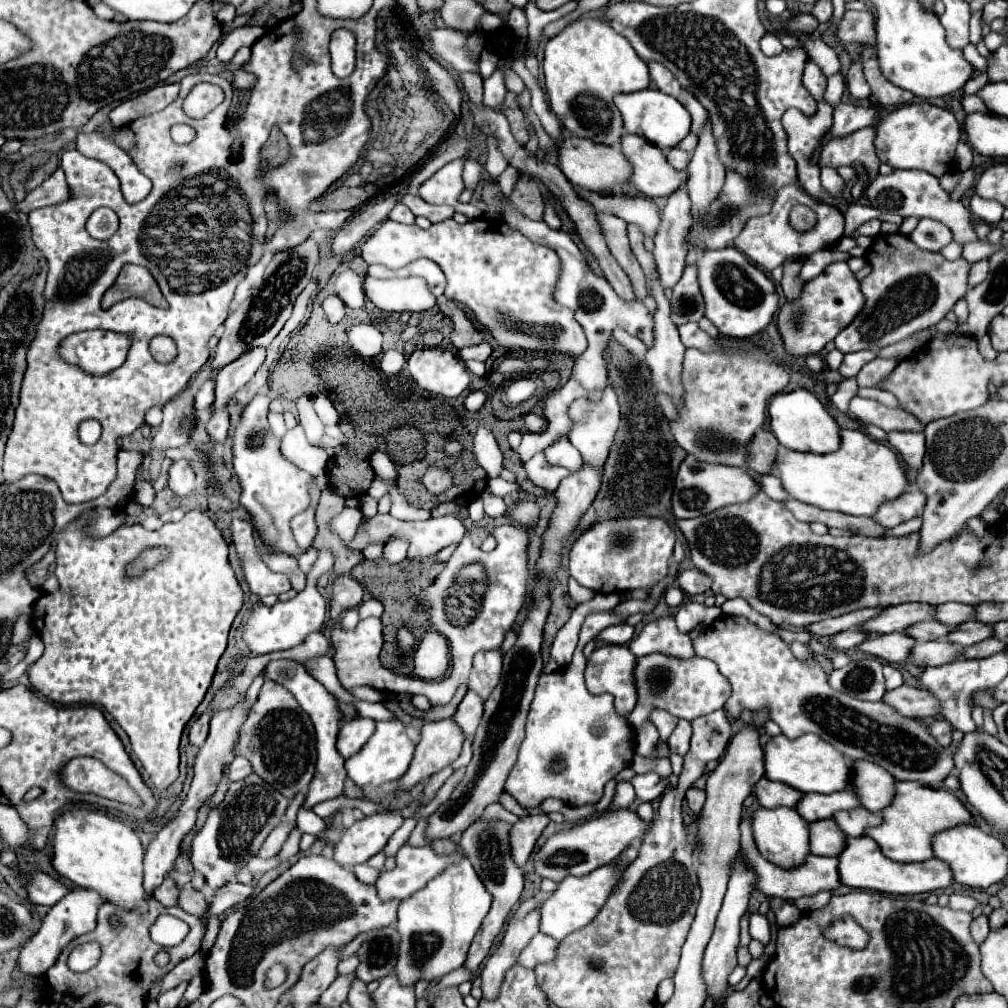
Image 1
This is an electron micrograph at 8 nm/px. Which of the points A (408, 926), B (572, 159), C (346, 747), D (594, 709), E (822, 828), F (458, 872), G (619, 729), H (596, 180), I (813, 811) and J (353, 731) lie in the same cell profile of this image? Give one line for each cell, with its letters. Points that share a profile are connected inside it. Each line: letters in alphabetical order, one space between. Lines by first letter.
A F
B H
C J
D G
E
I

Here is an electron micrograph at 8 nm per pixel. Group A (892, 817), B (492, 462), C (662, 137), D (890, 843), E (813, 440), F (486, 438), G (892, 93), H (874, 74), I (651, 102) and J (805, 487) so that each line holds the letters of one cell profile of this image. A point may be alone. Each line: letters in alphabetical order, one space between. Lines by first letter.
A D
B F
C I
E
G H
J

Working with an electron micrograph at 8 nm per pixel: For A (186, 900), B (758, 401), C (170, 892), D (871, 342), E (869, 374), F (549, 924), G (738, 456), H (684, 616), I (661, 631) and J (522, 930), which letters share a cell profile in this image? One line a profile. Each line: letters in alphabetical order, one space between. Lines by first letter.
A
B G
C
D
E
F
H
I
J

